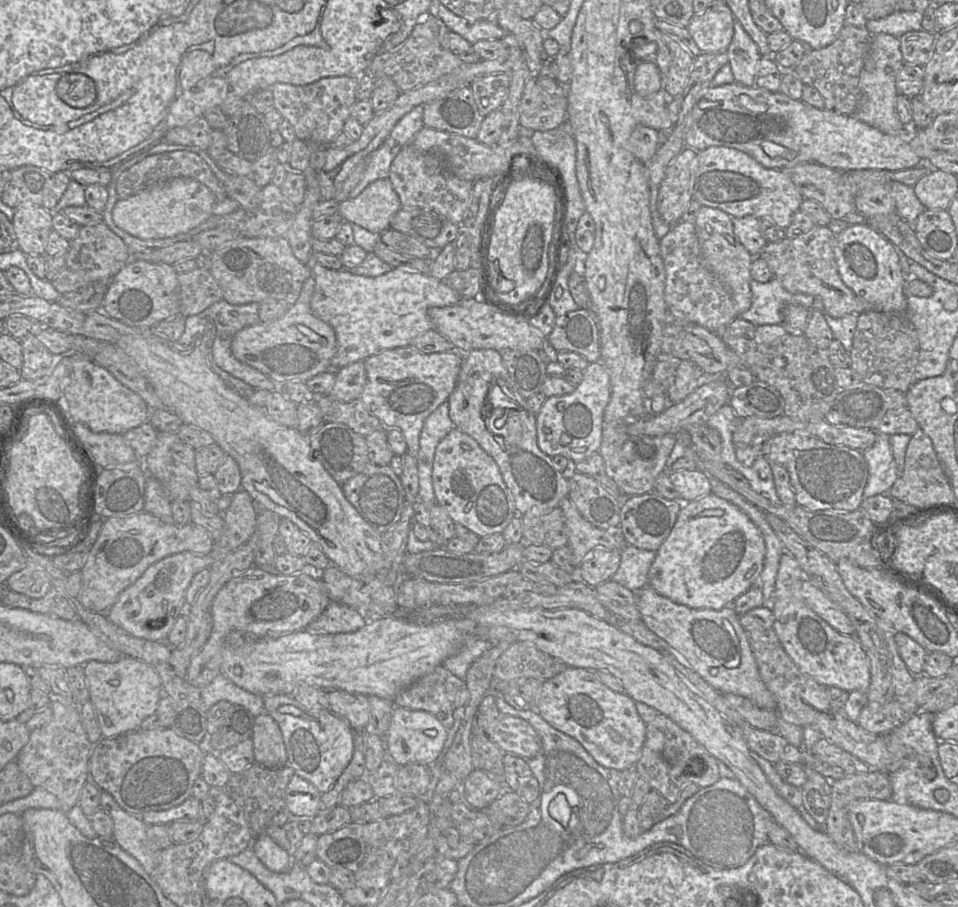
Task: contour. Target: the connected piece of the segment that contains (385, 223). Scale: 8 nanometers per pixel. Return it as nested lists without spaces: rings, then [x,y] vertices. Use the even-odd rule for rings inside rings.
[[[384,178],[372,182],[357,197],[340,202],[338,213],[351,224],[381,234],[390,228],[392,217],[401,208],[391,181]]]

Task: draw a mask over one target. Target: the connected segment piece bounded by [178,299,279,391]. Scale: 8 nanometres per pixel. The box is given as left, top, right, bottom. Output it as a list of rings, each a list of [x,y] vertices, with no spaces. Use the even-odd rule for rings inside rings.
[[[224,299],[212,304],[207,309],[199,314],[188,316],[185,318],[185,329],[178,342],[183,345],[197,345],[202,339],[203,335],[214,328],[216,337],[212,345],[212,357],[215,363],[224,371],[232,376],[246,382],[255,389],[260,390],[278,390],[278,384],[275,383],[268,376],[258,371],[257,369],[242,363],[236,359],[231,352],[231,341],[233,336],[241,329],[255,325],[260,322],[259,320],[259,306],[257,302],[251,302],[241,305],[232,305]]]

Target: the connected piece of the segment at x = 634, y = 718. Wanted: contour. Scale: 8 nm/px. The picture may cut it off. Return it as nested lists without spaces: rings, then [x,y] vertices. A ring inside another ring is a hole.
[[[567,667],[546,680],[541,689],[537,713],[552,727],[581,743],[605,768],[621,772],[635,766],[641,757],[646,723],[639,716],[635,701],[626,693],[610,690],[589,669]]]

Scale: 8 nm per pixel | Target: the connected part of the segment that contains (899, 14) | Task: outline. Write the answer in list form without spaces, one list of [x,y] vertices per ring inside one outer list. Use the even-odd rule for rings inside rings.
[[[895,11],[890,15],[874,20],[867,20],[866,29],[872,34],[889,34],[900,37],[910,31],[921,31],[922,12]]]

